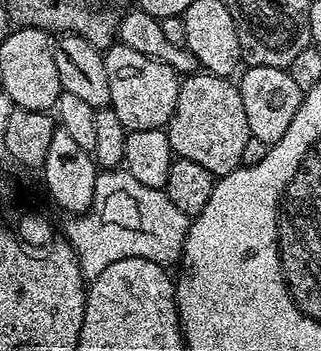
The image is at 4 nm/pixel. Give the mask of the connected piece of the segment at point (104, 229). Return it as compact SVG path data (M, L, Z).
M108 168L96 175L92 206L85 214L77 214L69 222L72 223L68 226L66 241L80 261L80 270L85 279L91 280L99 276L102 268L114 264L114 260L141 258L158 262L165 268L171 267L171 262L179 263L184 253L190 218L182 212L182 208L177 208L174 200L170 200L170 196L163 190L138 184L138 180L134 180L134 176L130 176L123 168Z

